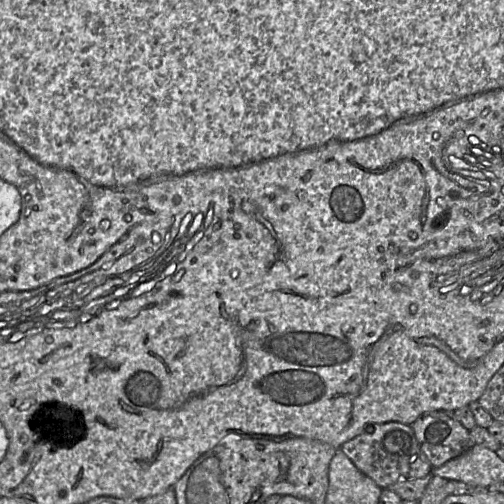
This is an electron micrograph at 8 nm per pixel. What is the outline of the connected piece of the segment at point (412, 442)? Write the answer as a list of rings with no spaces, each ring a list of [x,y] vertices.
[[[387,422],[369,426],[360,435],[345,442],[340,450],[363,474],[382,489],[406,480],[423,478],[432,472],[432,466],[421,450],[413,428],[409,424]]]

